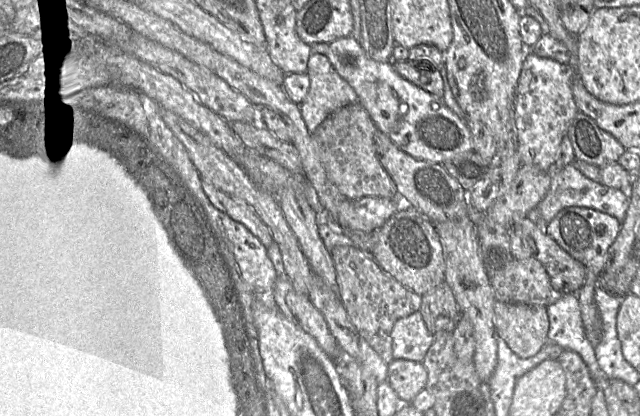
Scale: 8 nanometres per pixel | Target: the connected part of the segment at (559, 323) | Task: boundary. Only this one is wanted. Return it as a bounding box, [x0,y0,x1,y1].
[547,294,609,392]

